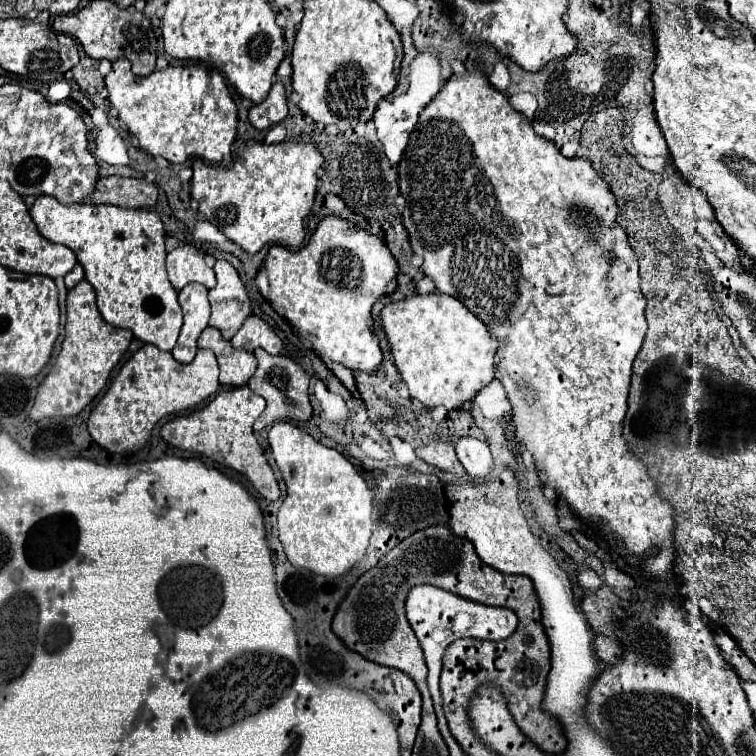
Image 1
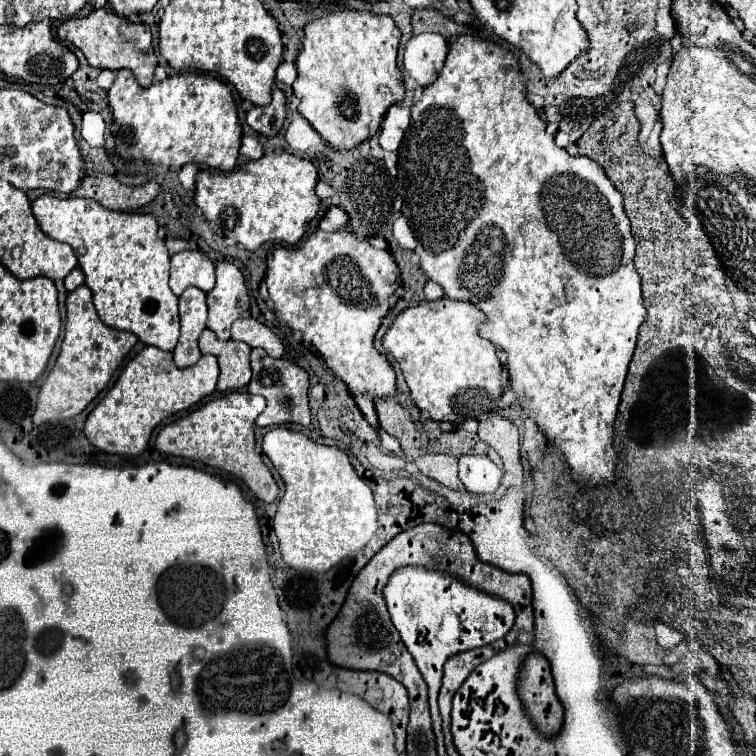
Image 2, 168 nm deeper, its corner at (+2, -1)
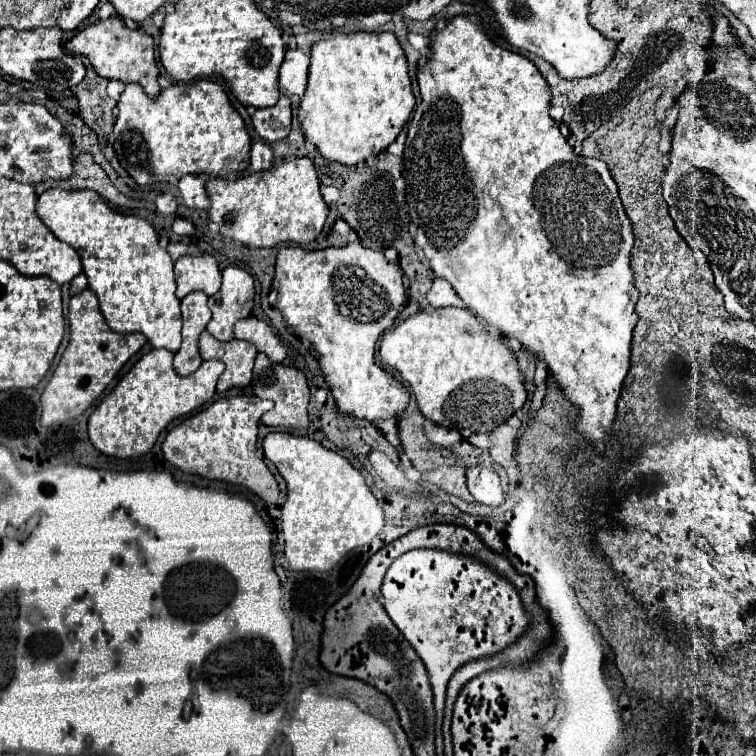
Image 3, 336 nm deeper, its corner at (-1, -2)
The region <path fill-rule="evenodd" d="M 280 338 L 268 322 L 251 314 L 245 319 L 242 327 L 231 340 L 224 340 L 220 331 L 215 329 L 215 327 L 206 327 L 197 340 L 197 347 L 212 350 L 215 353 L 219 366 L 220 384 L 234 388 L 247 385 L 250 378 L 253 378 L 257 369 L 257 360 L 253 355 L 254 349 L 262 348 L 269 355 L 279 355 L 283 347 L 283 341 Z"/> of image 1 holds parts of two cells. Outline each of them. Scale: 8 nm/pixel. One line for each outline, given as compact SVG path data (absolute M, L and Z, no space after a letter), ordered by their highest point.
M251 314L245 319L240 330L236 332L236 335L232 337L230 344L232 344L235 349L242 349L248 352L254 352L254 349L262 348L269 355L279 355L283 347L283 341L280 338L281 337L278 336L268 322L263 321L261 317Z
M208 326L197 340L200 349L212 350L219 366L219 382L228 387L247 385L257 369L253 352L235 349L230 340L224 340L218 329Z

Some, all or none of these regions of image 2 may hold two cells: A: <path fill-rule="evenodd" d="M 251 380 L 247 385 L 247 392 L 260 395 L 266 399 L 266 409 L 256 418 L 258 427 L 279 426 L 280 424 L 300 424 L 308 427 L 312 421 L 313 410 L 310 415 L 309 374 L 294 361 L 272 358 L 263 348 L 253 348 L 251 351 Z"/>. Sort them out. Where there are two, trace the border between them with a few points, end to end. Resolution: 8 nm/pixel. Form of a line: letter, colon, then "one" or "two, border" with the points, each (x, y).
A: one

